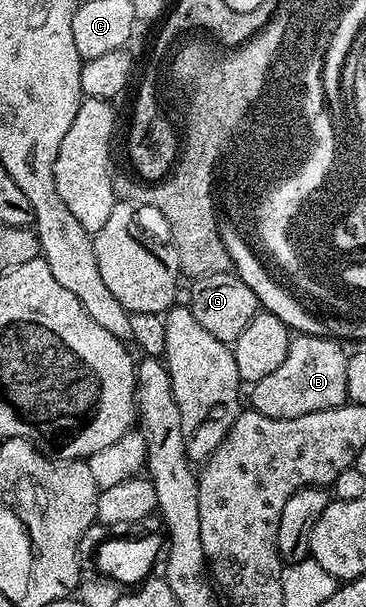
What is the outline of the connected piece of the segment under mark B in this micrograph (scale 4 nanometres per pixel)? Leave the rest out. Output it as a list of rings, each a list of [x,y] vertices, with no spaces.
[[[295,335],[288,346],[288,354],[284,357],[284,362],[280,362],[280,367],[272,370],[272,374],[268,374],[268,378],[260,378],[260,382],[256,382],[249,389],[250,404],[249,407],[260,414],[268,414],[268,418],[300,418],[300,414],[312,414],[316,410],[328,410],[335,408],[341,404],[347,403],[346,398],[346,358],[348,355],[347,349],[342,349],[343,346],[337,339],[330,336],[306,336]]]

